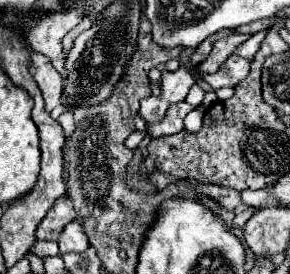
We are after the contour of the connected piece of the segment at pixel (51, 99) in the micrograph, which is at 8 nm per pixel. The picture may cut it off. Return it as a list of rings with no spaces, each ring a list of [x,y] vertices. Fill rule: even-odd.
[[[31,53],[31,75],[35,77],[43,101],[45,101],[45,111],[53,111],[55,107],[61,105],[63,97],[63,77],[57,73],[57,69],[51,65],[51,61],[41,55],[41,53]]]

